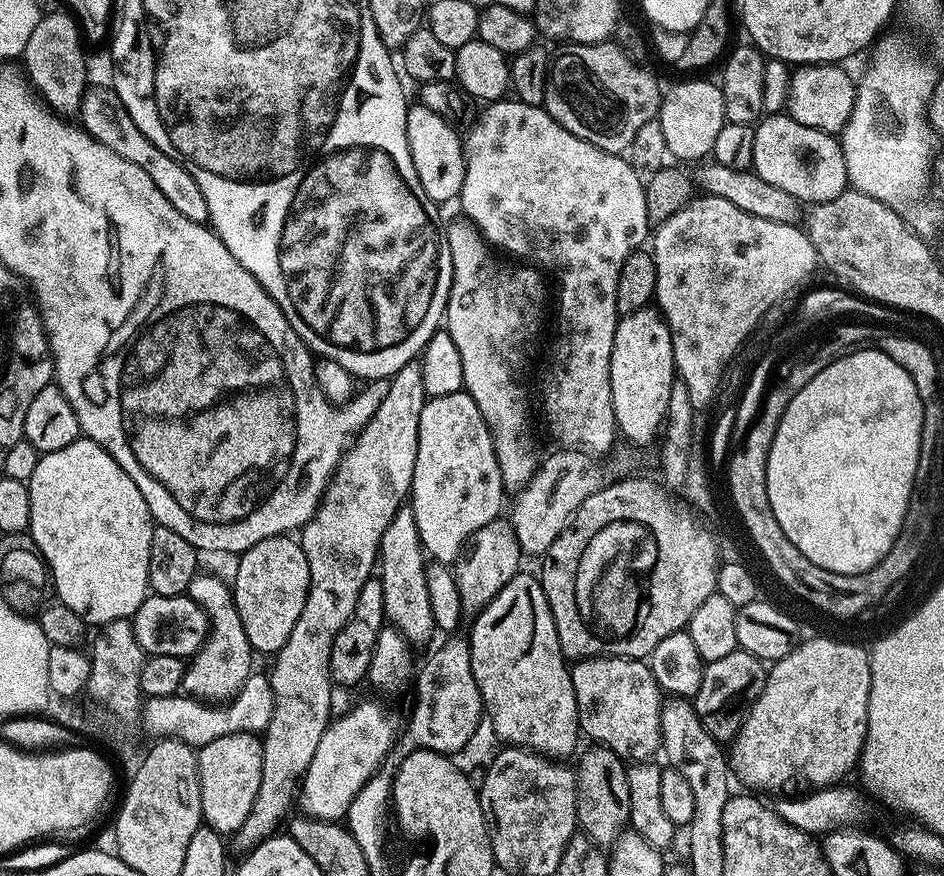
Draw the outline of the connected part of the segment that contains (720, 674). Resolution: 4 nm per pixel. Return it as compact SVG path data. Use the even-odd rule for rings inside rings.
M743 650L726 654L726 658L718 658L718 662L705 663L702 686L698 686L694 707L702 726L706 726L706 730L715 740L736 740L748 718L748 711L762 694L765 675L765 661Z

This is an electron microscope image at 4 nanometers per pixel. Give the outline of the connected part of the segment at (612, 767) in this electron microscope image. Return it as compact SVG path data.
M589 747L589 752L581 751L580 766L576 768L576 818L583 835L597 846L612 846L624 836L630 824L630 782L628 768L620 756L608 748Z

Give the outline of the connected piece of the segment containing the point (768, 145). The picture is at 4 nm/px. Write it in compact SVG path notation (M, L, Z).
M787 114L765 115L755 125L755 129L752 168L759 176L766 178L766 182L786 190L786 194L790 194L808 206L830 202L849 187L844 151L840 148L839 139L833 133L802 126L802 122L798 122L793 116Z

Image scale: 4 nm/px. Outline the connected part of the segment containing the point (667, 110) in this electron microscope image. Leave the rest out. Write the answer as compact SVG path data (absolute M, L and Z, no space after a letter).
M688 78L685 84L676 84L667 89L658 113L662 134L666 134L669 157L680 160L700 162L711 153L718 130L726 123L724 118L724 99L719 83L708 80Z

